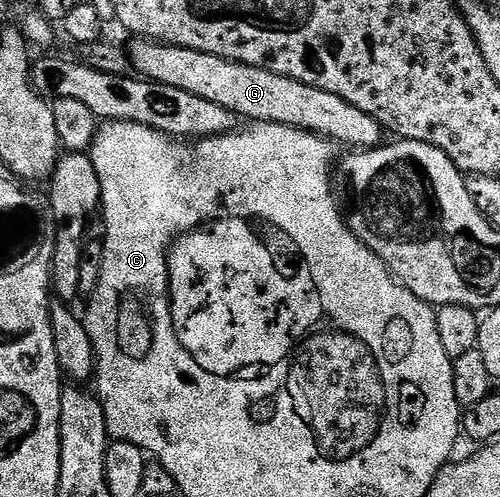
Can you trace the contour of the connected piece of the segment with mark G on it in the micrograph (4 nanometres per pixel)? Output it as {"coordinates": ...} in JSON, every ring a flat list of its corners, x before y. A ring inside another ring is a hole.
{"coordinates":[[133,40,127,46,130,60,133,62,134,71,140,74,140,77,147,78,150,81,159,84,167,84,171,88,183,88,183,92,192,92,193,95,199,96,199,100,211,100,211,104,219,104,219,108,227,108,227,112,237,115,238,119,254,122,274,122,275,124,283,124,284,126,293,126,296,130,308,130,310,134,320,134,322,138,332,140,334,143,342,142,345,146,353,146,349,148,376,148,382,145,383,131,379,123,371,116,367,116,367,112,359,112,359,108,355,108,355,104,347,104,347,100,343,100,339,96,335,96,331,92,323,92,323,88,311,88,311,84,303,84,299,80,291,80,287,76,279,76,275,72,267,72,267,68,255,68,251,64,243,64,242,62,232,62,226,58,219,56,211,56,207,52,199,52,183,48,182,46,169,46,165,42,150,42,148,40]]}

